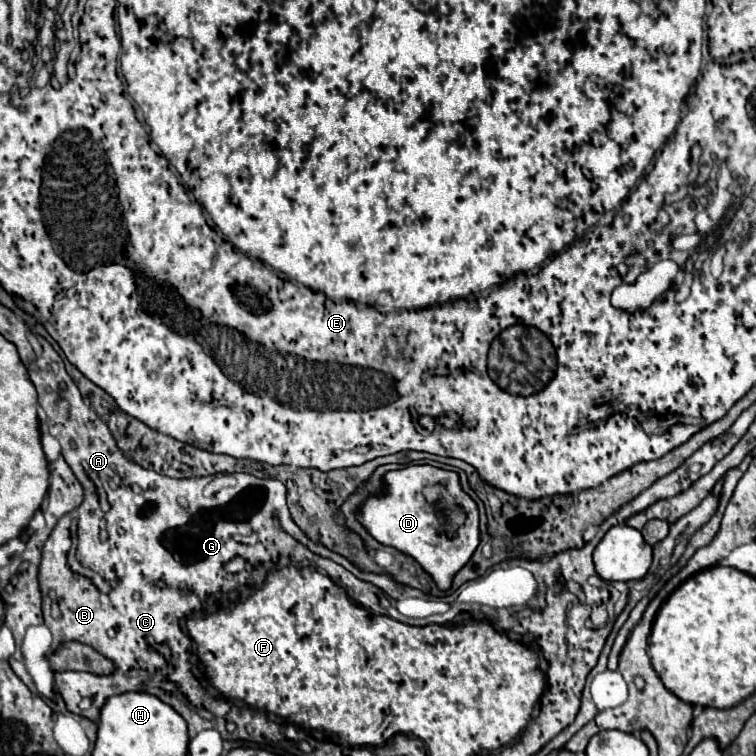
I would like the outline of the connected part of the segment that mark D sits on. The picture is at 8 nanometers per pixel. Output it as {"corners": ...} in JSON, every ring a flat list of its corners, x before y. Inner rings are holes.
{"corners":[[412,464,412,466,408,466,408,468,402,468,402,470,396,470,396,472,388,472,384,480,386,480,386,484,388,484,388,494,386,494,386,496,372,496,372,498,368,498,368,500,366,500,366,506,364,506,364,508,360,510,360,514,358,514,360,522,366,526,366,530,368,530,378,542,382,542,382,544,386,544,386,546,394,546,394,548,398,548,400,552,404,552,404,554,412,556,414,560,418,560,418,562,422,564,422,568,434,578,434,582,438,584,438,588,440,588,440,590,448,590,454,574,470,560,470,556,474,554,474,550,476,550,476,546,478,546,478,508,476,508,474,500,472,500,468,494,462,492,456,472,440,470,440,468,434,468,434,466,418,466,418,464],[436,484,446,486,448,494,452,496,452,506,454,506,460,514,466,514,464,520,462,520,462,524,460,524,458,528,446,530,446,518,444,518,444,514,450,516,450,510,446,508,446,504,444,504,442,500,438,500,438,504,440,504,440,506,438,506,436,502,428,502,428,500,424,498,424,492,422,492,422,490,424,490,426,486,436,486]]}

